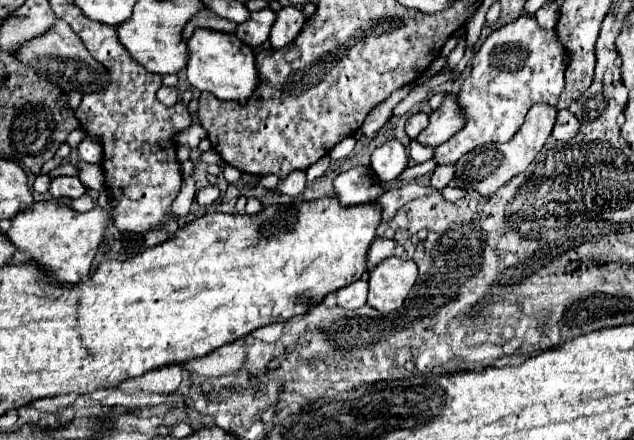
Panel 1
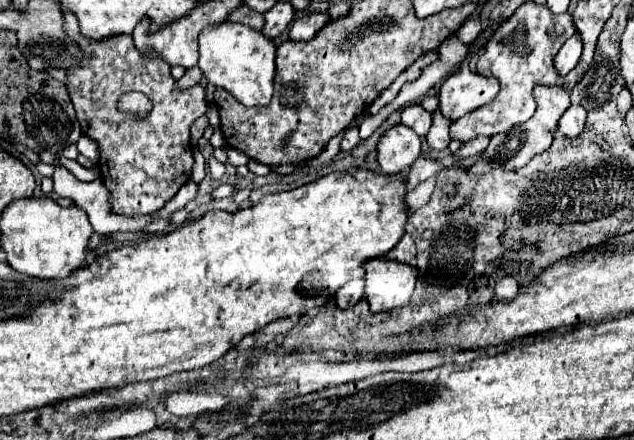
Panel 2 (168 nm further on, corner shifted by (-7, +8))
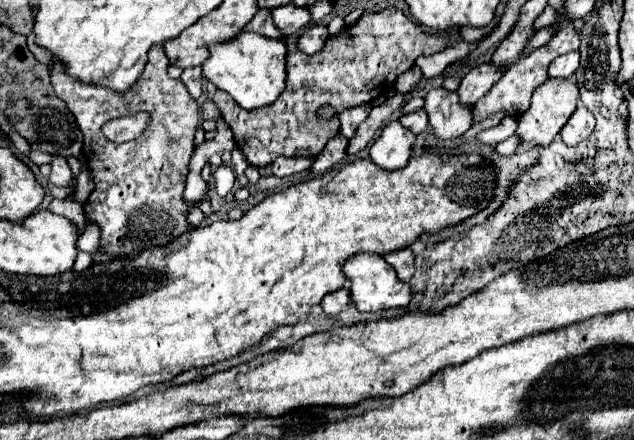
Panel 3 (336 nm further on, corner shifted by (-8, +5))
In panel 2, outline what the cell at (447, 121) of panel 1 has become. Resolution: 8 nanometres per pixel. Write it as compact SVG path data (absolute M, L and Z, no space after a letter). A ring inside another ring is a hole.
M486 29L473 42L470 53L440 87L438 99L440 99L440 113L456 121L474 109L490 103L496 99L496 93L500 91L500 83L496 79L482 77L478 73L472 73L469 68L471 58L485 46L494 35L495 30Z

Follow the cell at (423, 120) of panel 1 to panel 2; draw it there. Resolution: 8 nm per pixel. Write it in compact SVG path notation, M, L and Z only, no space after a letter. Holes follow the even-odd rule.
M408 105L402 111L402 123L416 131L420 137L424 137L432 125L432 113L426 111L422 105Z

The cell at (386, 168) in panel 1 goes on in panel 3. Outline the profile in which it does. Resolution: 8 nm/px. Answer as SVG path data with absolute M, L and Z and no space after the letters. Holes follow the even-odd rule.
M389 122L381 136L371 146L371 160L383 170L403 168L411 156L411 146L415 142L415 134L401 126L401 122Z

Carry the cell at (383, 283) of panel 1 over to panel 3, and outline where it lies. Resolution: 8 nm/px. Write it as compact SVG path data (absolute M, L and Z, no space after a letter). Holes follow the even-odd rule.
M353 256L353 260L347 260L343 266L343 274L349 280L349 292L359 312L379 312L389 308L405 308L411 300L411 288L409 284L401 284L397 280L397 274L381 256Z

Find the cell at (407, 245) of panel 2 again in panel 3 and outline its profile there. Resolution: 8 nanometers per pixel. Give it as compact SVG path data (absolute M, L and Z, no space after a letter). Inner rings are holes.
M403 248L403 250L389 252L389 254L385 254L383 258L385 258L385 262L387 262L391 268L395 268L397 278L399 278L401 282L411 280L413 272L415 272L415 260L413 260L411 248Z

